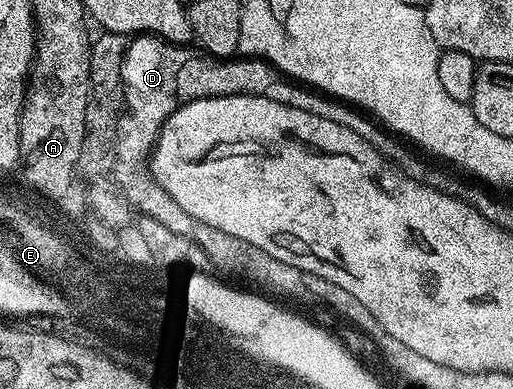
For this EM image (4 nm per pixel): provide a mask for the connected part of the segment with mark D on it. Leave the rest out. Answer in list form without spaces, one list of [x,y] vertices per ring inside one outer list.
[[[137,35],[127,48],[121,66],[123,80],[123,106],[117,120],[116,142],[112,145],[114,165],[113,183],[118,184],[137,213],[148,216],[164,228],[176,230],[178,226],[189,230],[193,242],[200,244],[204,252],[208,252],[211,267],[216,271],[223,270],[234,278],[242,278],[243,283],[261,284],[270,293],[298,294],[306,291],[307,275],[292,264],[284,264],[276,260],[276,256],[268,256],[256,244],[248,244],[248,240],[240,240],[240,236],[228,236],[228,232],[220,232],[220,228],[212,228],[184,212],[180,204],[172,200],[168,192],[151,174],[149,157],[154,142],[162,130],[166,118],[178,107],[176,94],[177,73],[181,65],[190,60],[195,49],[189,45],[170,42],[158,35]]]

